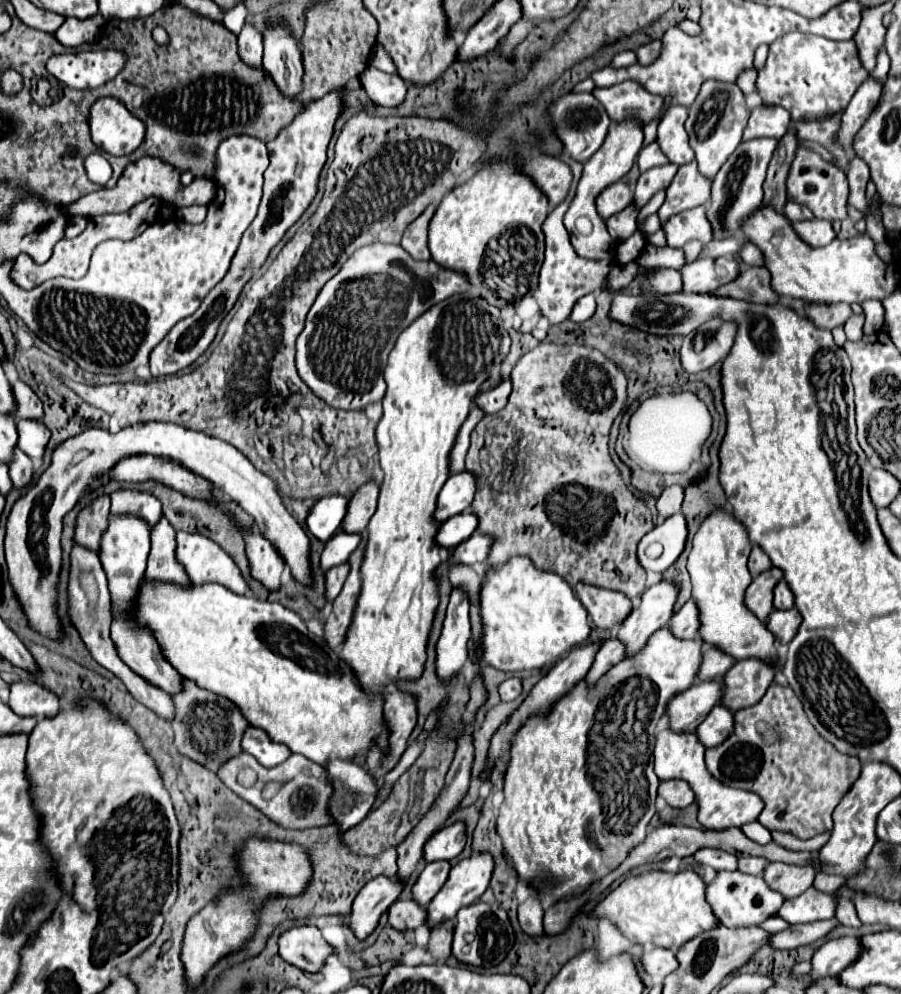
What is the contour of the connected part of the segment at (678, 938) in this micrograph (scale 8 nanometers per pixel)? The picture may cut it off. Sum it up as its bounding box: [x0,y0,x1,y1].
[591,869,717,949]

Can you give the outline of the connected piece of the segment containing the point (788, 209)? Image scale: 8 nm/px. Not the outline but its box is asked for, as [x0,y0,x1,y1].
[783,201,813,221]

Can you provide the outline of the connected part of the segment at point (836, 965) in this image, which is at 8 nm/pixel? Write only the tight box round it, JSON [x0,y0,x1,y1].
[813,937,861,975]

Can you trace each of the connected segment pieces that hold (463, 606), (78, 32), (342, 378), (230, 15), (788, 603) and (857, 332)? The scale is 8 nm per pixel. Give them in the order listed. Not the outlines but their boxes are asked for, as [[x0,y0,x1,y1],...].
[[437,587,469,679],[55,13,105,47],[297,243,469,409],[223,3,247,35],[773,579,793,609],[845,315,865,341]]

